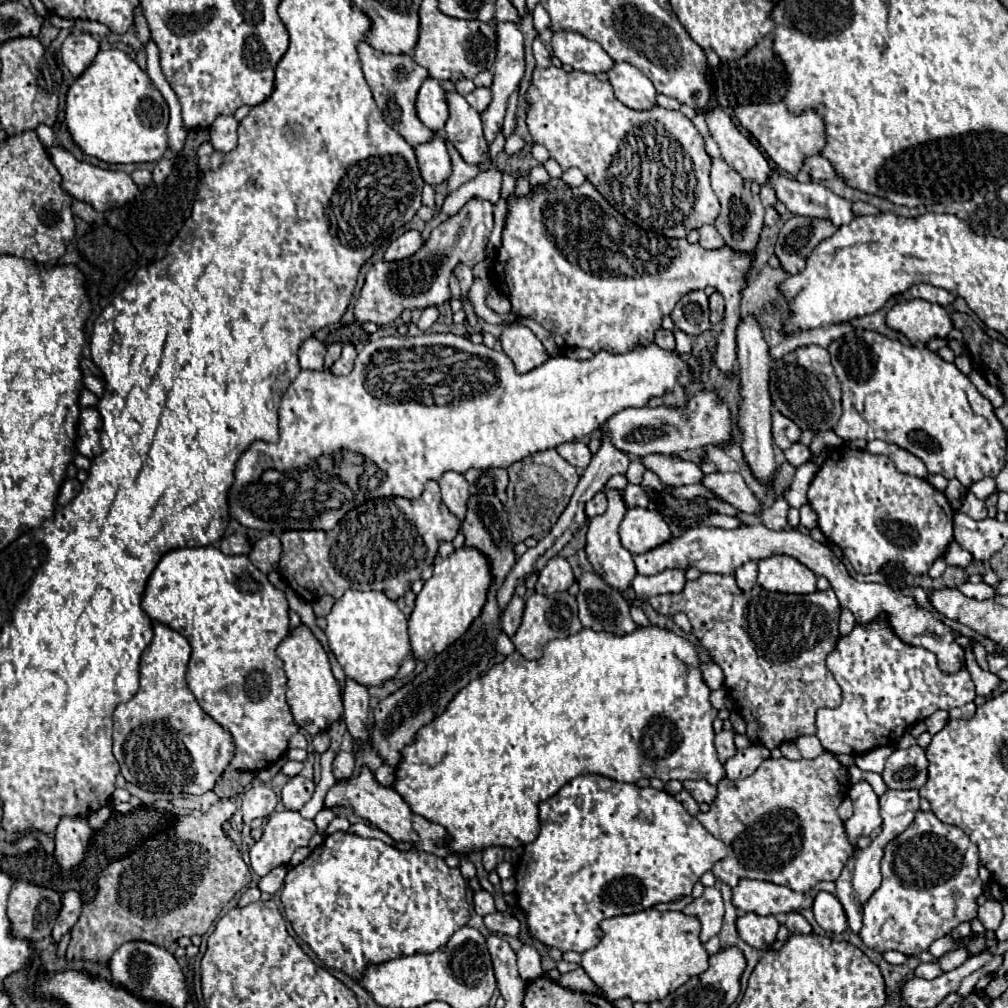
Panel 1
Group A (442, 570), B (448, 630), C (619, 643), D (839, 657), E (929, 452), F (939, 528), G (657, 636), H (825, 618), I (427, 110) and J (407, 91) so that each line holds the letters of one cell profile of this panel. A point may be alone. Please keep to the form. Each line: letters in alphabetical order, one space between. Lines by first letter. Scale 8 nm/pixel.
A B
C G
D
E
F
H
I
J

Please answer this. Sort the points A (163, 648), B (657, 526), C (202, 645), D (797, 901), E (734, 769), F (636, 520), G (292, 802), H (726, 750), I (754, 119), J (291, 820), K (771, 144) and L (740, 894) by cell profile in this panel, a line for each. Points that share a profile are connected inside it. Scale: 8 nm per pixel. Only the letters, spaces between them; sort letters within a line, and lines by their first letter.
A
B F
C
D L
E
G
H
I K
J

